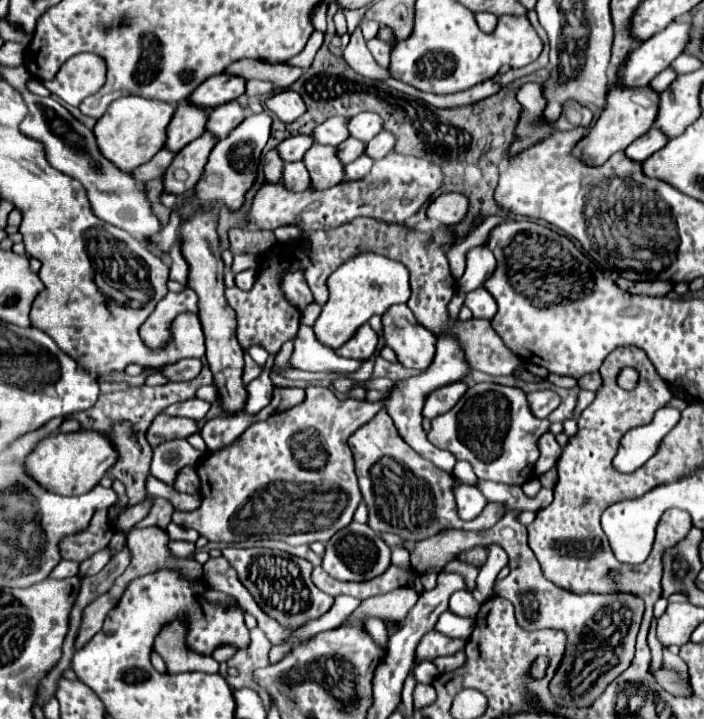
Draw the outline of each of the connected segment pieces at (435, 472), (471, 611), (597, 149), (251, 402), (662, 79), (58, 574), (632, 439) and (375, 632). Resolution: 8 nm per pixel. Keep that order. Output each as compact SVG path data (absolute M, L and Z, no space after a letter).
M384 411L378 413L366 425L362 425L356 433L352 433L348 445L354 453L360 491L370 511L368 525L376 533L388 531L400 535L402 539L422 541L430 535L436 535L442 529L490 529L505 515L506 510L508 511L504 504L488 502L474 521L462 521L458 517L456 501L452 495L456 479L450 473L444 473L442 469L434 467L424 457L420 457L398 435L392 419Z
M456 591L452 597L450 597L450 603L448 603L448 609L456 615L464 615L464 617L474 617L480 609L480 603L472 597L470 591Z
M612 87L608 91L608 105L602 111L596 125L590 129L590 133L574 147L576 153L588 163L588 165L604 165L614 153L624 151L634 139L648 133L658 113L658 93L646 87Z
M276 354L269 355L266 364L262 369L262 373L260 373L260 377L256 377L254 381L250 381L250 383L246 385L248 397L246 397L244 409L246 409L248 413L256 413L256 411L260 411L262 407L266 407L266 405L270 403L272 389L274 389L272 381L270 381L270 368L274 363L275 356Z
M668 67L668 69L664 69L660 75L656 75L656 77L650 81L650 85L654 85L654 89L658 89L658 93L662 93L662 91L674 81L674 77L676 77L676 73Z
M60 561L58 567L52 569L50 579L66 579L66 577L74 577L78 571L78 563L74 561Z
M666 405L654 413L654 419L648 425L630 429L620 441L614 467L622 473L630 473L642 467L656 453L660 439L678 423L678 417L678 409Z
M368 619L368 633L372 635L374 643L376 643L382 651L388 651L388 639L390 639L390 633L388 633L384 621L380 621L380 619Z

